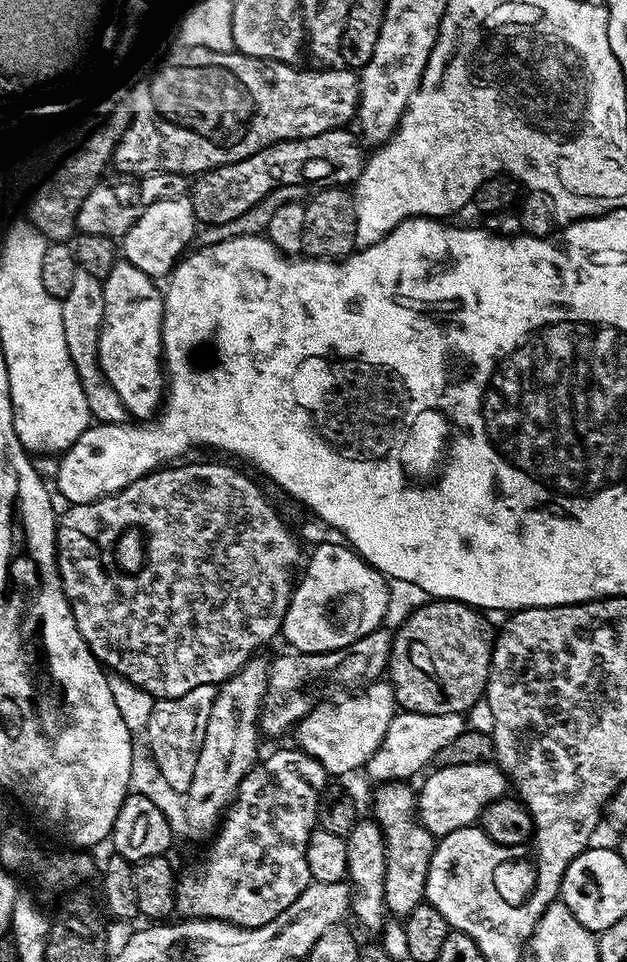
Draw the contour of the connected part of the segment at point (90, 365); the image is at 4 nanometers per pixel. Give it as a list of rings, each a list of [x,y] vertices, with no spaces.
[[[81,268],[74,274],[74,283],[70,294],[61,301],[63,306],[62,326],[65,331],[66,348],[70,351],[70,360],[74,364],[79,381],[82,382],[83,393],[86,394],[87,405],[90,406],[93,419],[102,424],[123,424],[128,415],[125,404],[104,379],[97,348],[100,345],[101,322],[105,316],[104,285],[94,274],[86,274]]]

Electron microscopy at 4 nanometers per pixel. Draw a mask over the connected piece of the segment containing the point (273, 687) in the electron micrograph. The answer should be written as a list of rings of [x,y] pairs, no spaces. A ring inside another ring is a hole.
[[[384,626],[375,628],[364,639],[338,652],[296,652],[288,654],[292,656],[280,656],[276,661],[273,659],[268,669],[264,705],[260,707],[259,731],[268,736],[291,733],[317,703],[316,684],[345,684],[348,690],[356,690],[359,684],[367,686],[381,679],[388,667],[388,655],[392,649],[393,633],[386,629]]]

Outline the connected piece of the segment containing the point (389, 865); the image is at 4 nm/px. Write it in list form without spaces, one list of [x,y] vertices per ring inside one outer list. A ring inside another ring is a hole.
[[[389,780],[381,783],[380,788],[372,796],[371,819],[382,830],[384,845],[386,846],[386,874],[384,875],[384,906],[389,913],[397,918],[403,918],[414,910],[414,906],[425,903],[424,891],[426,890],[426,874],[430,872],[430,858],[434,858],[437,837],[430,834],[419,822],[416,814],[417,793],[411,783],[402,780]]]

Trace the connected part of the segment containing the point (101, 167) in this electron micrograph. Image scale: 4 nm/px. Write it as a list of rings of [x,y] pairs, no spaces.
[[[116,108],[108,116],[108,121],[97,132],[92,132],[84,148],[68,156],[56,168],[56,173],[41,186],[32,200],[32,209],[26,213],[27,219],[44,235],[49,242],[68,242],[77,235],[76,219],[82,210],[82,202],[90,198],[97,184],[101,183],[103,174],[113,163],[116,149],[120,147],[128,134],[130,116],[127,111]]]

